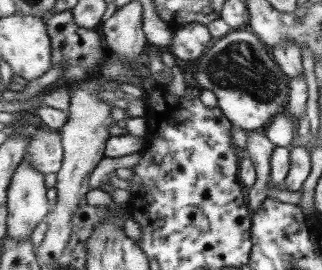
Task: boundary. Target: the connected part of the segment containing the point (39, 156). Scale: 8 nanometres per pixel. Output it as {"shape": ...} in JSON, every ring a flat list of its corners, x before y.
{"shape":[[40,125,31,132,26,157,45,175,57,173,63,167,65,157,61,132]]}

